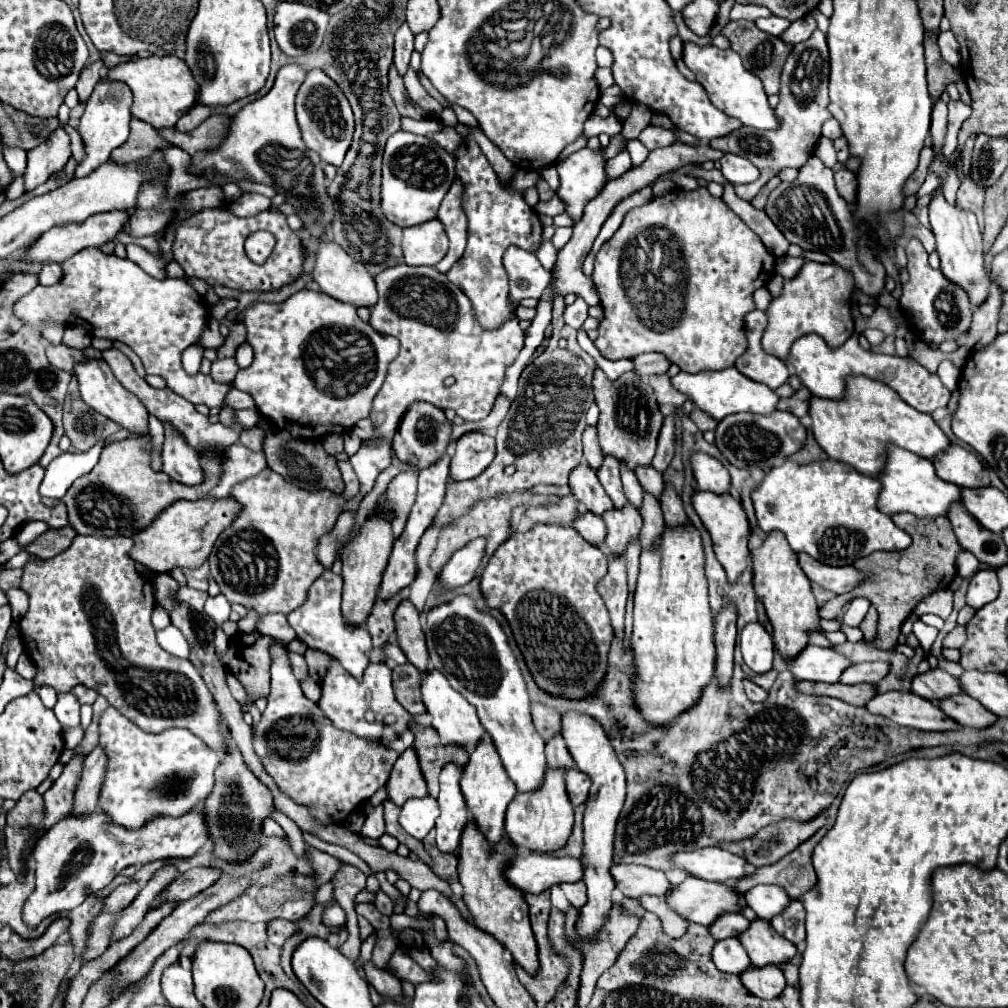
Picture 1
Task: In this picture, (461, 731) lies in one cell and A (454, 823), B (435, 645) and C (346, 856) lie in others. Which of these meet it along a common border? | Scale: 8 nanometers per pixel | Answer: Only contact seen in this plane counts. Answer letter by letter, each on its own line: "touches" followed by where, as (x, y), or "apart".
A: apart
B: touches (463, 697)
C: apart

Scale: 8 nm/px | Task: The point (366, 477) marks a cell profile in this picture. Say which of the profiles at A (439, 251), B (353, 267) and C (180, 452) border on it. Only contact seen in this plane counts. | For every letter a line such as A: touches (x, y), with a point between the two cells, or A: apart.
A: touches (418, 265)
B: touches (377, 293)
C: apart

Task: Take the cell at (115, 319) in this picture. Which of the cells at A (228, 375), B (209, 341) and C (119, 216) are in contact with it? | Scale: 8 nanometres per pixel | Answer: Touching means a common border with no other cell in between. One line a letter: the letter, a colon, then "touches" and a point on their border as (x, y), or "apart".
A: touches (217, 381)
B: touches (203, 329)
C: touches (79, 251)

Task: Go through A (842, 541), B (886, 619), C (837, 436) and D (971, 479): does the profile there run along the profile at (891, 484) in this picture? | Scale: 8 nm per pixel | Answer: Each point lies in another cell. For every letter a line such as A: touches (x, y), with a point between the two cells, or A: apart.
A: touches (877, 499)
B: touches (917, 516)
C: touches (902, 448)
D: touches (941, 478)

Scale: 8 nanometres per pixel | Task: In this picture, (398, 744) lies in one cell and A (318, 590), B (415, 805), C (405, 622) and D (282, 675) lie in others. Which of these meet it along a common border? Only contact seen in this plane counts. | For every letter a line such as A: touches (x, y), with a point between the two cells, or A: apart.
A: touches (350, 673)
B: apart
C: apart
D: touches (374, 738)

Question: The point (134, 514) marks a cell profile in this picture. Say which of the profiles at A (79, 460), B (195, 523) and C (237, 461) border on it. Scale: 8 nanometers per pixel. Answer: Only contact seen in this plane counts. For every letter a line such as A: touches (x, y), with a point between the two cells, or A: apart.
A: touches (85, 474)
B: touches (164, 509)
C: touches (217, 478)

